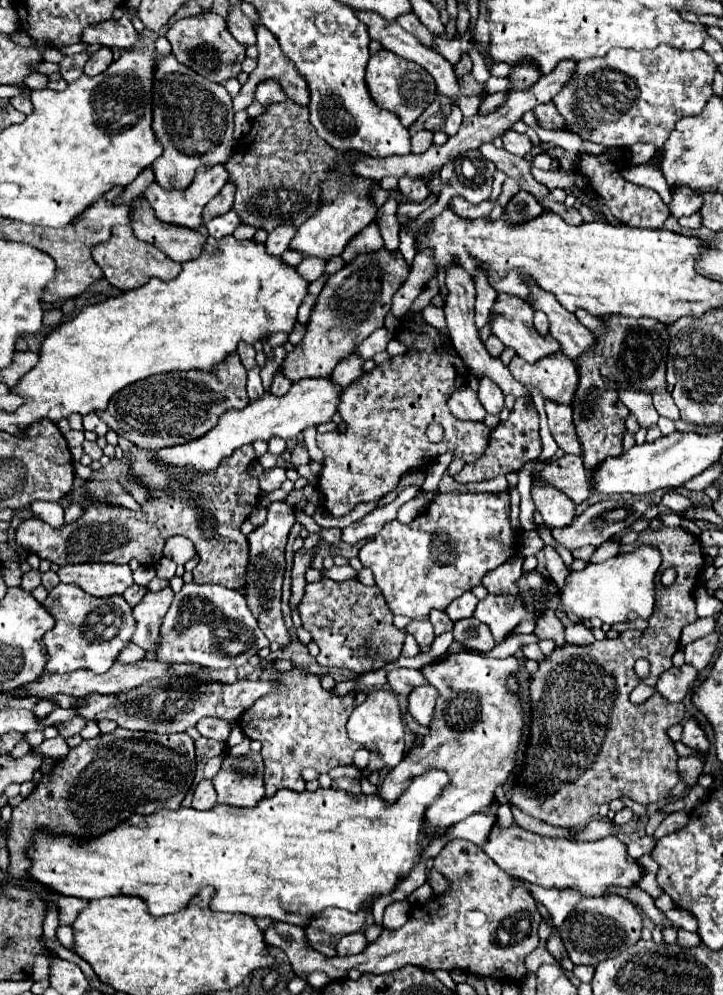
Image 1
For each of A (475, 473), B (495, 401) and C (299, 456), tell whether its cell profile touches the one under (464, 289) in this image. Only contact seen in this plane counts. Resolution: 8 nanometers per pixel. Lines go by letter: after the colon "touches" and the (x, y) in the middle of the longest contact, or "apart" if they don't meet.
A: touches (523, 397)
B: touches (495, 383)
C: apart

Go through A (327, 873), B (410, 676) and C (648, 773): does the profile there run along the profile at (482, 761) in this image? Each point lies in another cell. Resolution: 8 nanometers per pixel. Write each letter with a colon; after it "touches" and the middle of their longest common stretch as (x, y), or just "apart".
A: touches (429, 804)
B: touches (423, 675)
C: touches (524, 740)

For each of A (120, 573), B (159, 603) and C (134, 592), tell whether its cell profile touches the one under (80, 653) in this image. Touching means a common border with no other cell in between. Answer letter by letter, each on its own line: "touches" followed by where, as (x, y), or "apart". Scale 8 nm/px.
A: touches (88, 593)
B: touches (134, 622)
C: touches (126, 601)

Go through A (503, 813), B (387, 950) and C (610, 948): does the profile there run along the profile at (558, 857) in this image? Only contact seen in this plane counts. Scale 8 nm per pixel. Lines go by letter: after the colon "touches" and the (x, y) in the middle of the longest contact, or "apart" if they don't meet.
A: touches (502, 827)
B: touches (498, 865)
C: touches (595, 896)

